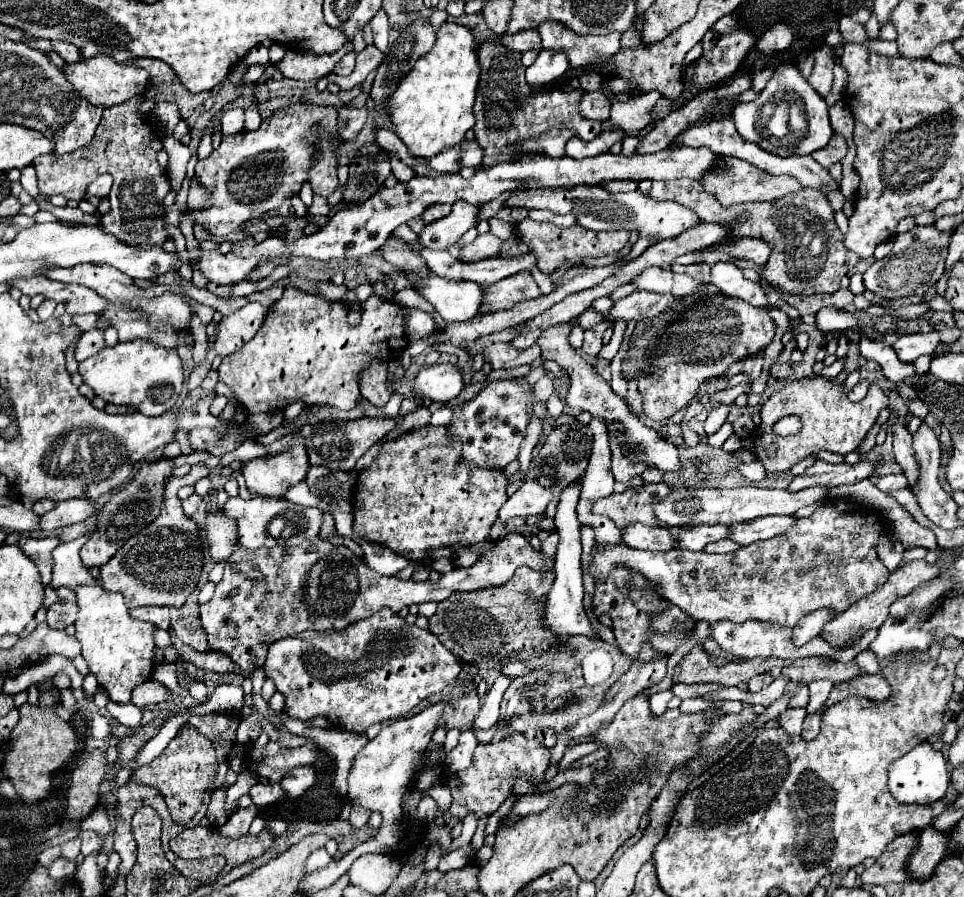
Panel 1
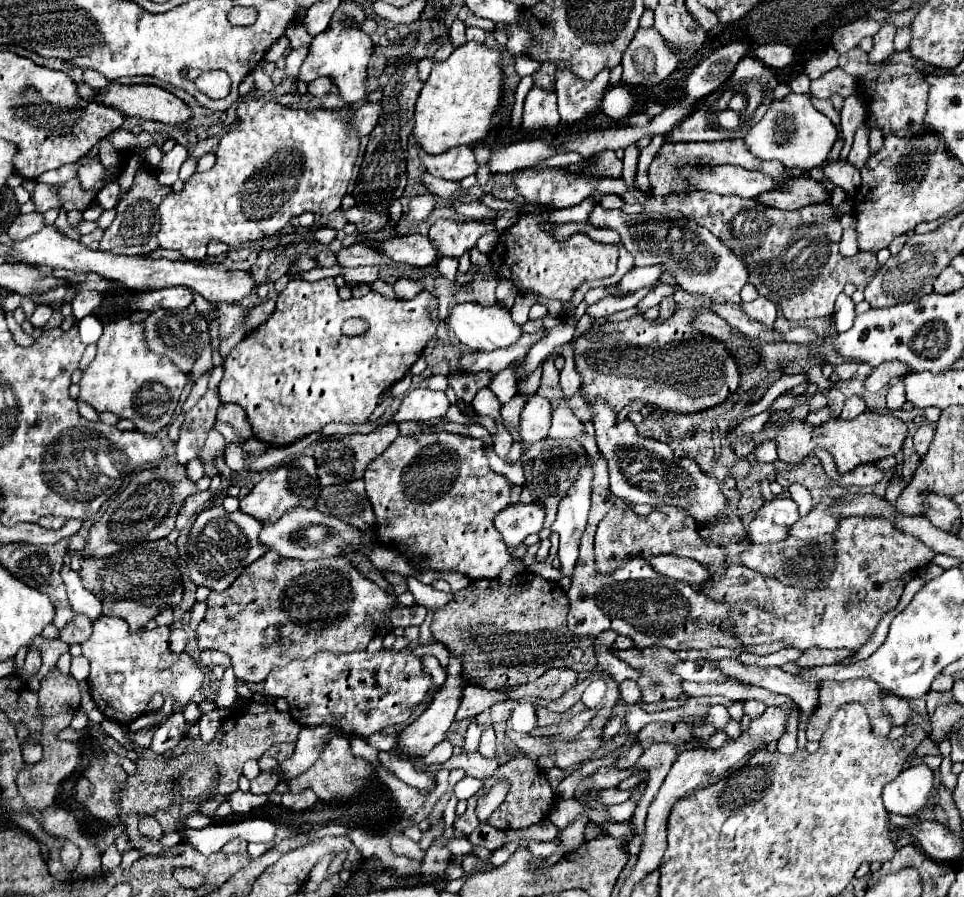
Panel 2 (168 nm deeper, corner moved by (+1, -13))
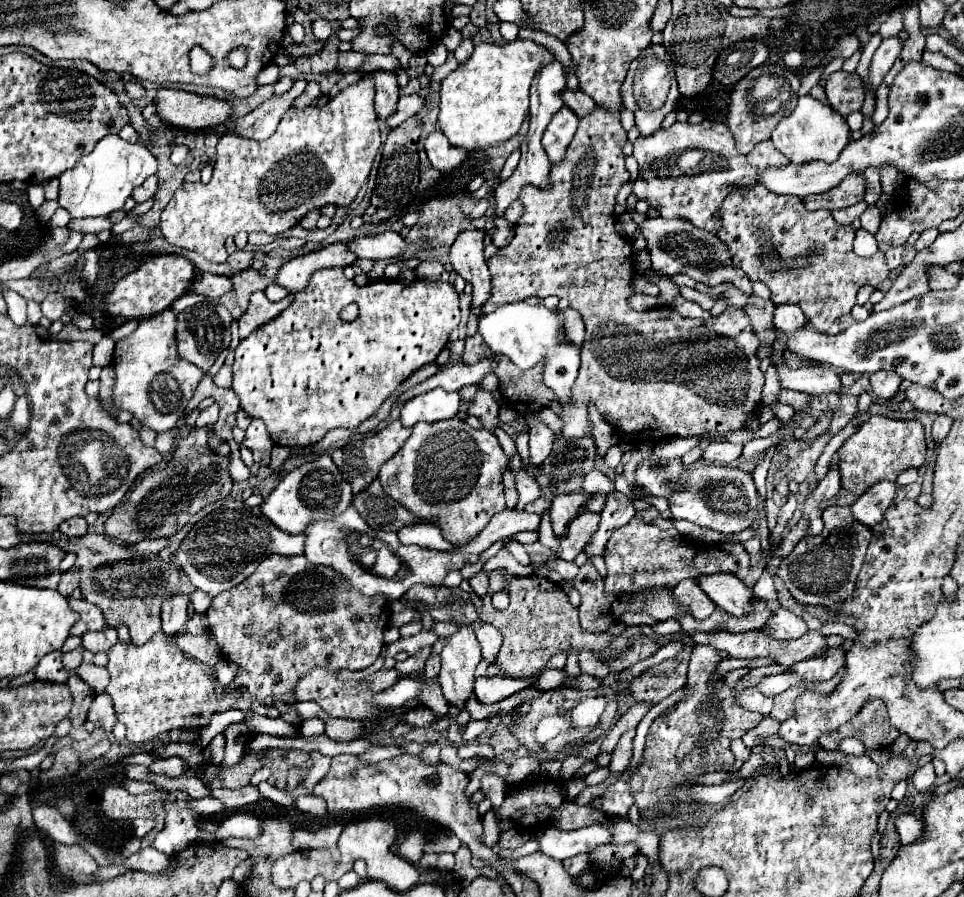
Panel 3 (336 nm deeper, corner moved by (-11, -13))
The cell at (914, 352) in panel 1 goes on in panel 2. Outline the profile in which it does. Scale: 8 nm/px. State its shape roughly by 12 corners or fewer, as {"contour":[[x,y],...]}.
{"contour":[[902,361],[882,363],[866,379],[876,393],[892,379],[910,373]]}

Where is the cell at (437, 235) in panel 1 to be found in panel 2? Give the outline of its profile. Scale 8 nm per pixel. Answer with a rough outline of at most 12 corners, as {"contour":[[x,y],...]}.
{"contour":[[424,235],[384,239],[376,249],[406,265],[428,267],[440,251]]}

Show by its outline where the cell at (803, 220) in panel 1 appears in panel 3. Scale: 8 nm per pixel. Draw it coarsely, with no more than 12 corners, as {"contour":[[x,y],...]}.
{"contour":[[764,185],[732,191],[732,265],[816,331],[888,275],[854,229]]}

